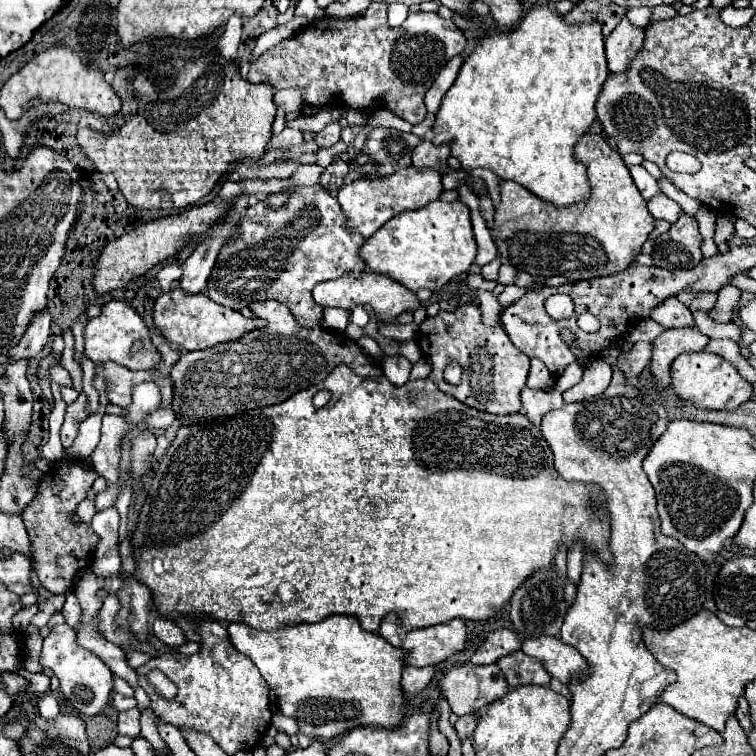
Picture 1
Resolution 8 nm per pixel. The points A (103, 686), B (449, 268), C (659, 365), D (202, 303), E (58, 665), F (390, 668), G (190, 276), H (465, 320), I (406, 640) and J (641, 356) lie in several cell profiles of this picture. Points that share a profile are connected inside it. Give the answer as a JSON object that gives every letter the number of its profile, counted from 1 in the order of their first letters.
{"A":1,"B":2,"C":3,"D":4,"E":1,"F":5,"G":6,"H":7,"I":8,"J":9}

